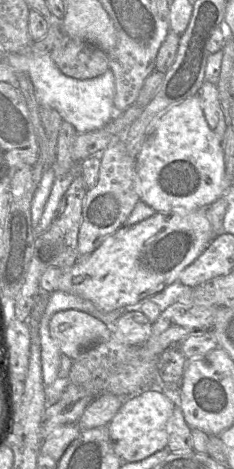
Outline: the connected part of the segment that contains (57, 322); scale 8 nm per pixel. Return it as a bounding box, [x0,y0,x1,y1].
[49,309,111,360]

